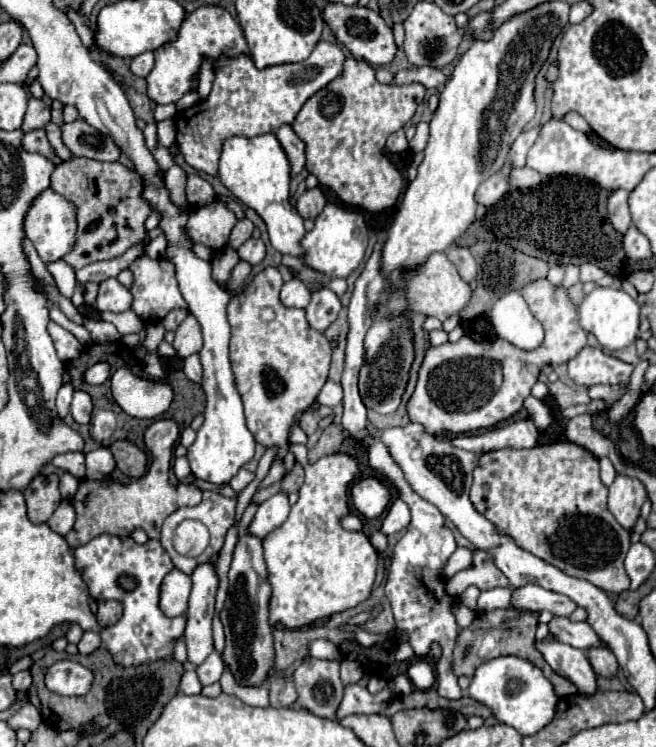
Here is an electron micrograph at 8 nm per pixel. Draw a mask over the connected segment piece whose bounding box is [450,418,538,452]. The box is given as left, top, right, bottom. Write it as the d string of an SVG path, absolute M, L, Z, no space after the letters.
M526 418L478 436L456 436L450 440L450 444L470 452L490 452L506 446L534 448L538 444L538 428L530 418Z

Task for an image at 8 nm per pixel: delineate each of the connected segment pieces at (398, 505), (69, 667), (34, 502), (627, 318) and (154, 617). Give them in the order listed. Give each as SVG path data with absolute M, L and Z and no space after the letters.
M398 498L398 500L392 502L392 506L390 506L390 510L388 510L388 514L386 514L384 522L382 522L382 534L390 536L390 534L394 534L394 532L400 532L400 530L406 528L408 524L410 524L410 510L408 510L408 506Z
M58 660L46 672L46 686L62 696L84 696L90 684L92 672L76 660Z
M56 474L36 476L24 490L24 498L30 522L48 522L58 504L62 502L62 496L58 492L58 476Z
M598 286L590 294L586 294L584 302L578 308L580 324L586 332L594 334L598 342L608 350L620 350L632 344L638 336L638 324L640 324L640 306L624 292L616 288L604 288Z
M100 534L74 550L74 564L82 574L92 598L118 600L124 606L122 618L114 626L104 628L100 634L116 664L132 666L160 658L172 658L172 642L184 634L186 616L168 618L160 610L160 586L164 576L174 570L174 564L158 540L136 544L128 536Z

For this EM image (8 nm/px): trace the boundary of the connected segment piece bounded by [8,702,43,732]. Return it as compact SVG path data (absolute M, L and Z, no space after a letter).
M31 703L25 704L14 716L8 720L8 724L12 724L14 730L24 728L34 731L41 723L42 717L40 712Z

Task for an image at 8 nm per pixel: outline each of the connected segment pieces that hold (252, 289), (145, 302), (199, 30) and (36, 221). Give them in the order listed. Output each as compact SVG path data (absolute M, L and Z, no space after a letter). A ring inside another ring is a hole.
M264 268L258 272L242 292L232 294L230 304L228 304L228 322L232 326L232 338L230 338L230 360L232 360L232 370L236 376L236 386L244 402L244 416L246 416L246 426L254 434L256 442L262 446L280 446L276 458L284 458L288 452L288 430L294 422L294 416L298 412L304 412L316 398L320 388L324 386L330 370L330 360L328 352L330 342L326 336L318 330L314 330L308 320L306 312L298 308L284 308L278 300L280 288L284 280L278 268ZM272 314L272 320L266 320L266 316Z
M140 256L136 258L130 268L128 268L132 274L134 274L134 284L132 284L132 296L134 296L134 302L132 302L132 310L136 316L140 316L142 320L148 320L148 322L156 322L156 320L164 320L164 316L174 310L174 308L186 308L186 302L178 290L178 282L176 282L176 276L174 276L174 268L168 260L150 260L146 256Z
M202 6L202 8L194 10L192 14L188 14L182 20L176 40L166 42L154 50L156 62L154 62L152 72L146 78L150 100L154 100L156 104L178 102L182 98L182 94L186 94L190 88L196 86L196 82L192 84L192 76L198 72L204 54L210 56L212 60L216 60L222 54L236 56L240 52L248 54L248 46L246 46L240 24L230 16L228 10L224 10L220 6Z
M48 188L48 192L42 192L34 200L32 208L28 210L28 220L24 222L24 228L26 228L26 236L32 240L38 256L45 264L60 260L72 249L74 232L76 232L74 216L76 216L76 210L72 208L72 204L68 204L68 200L64 200L60 194L52 192L50 188Z

